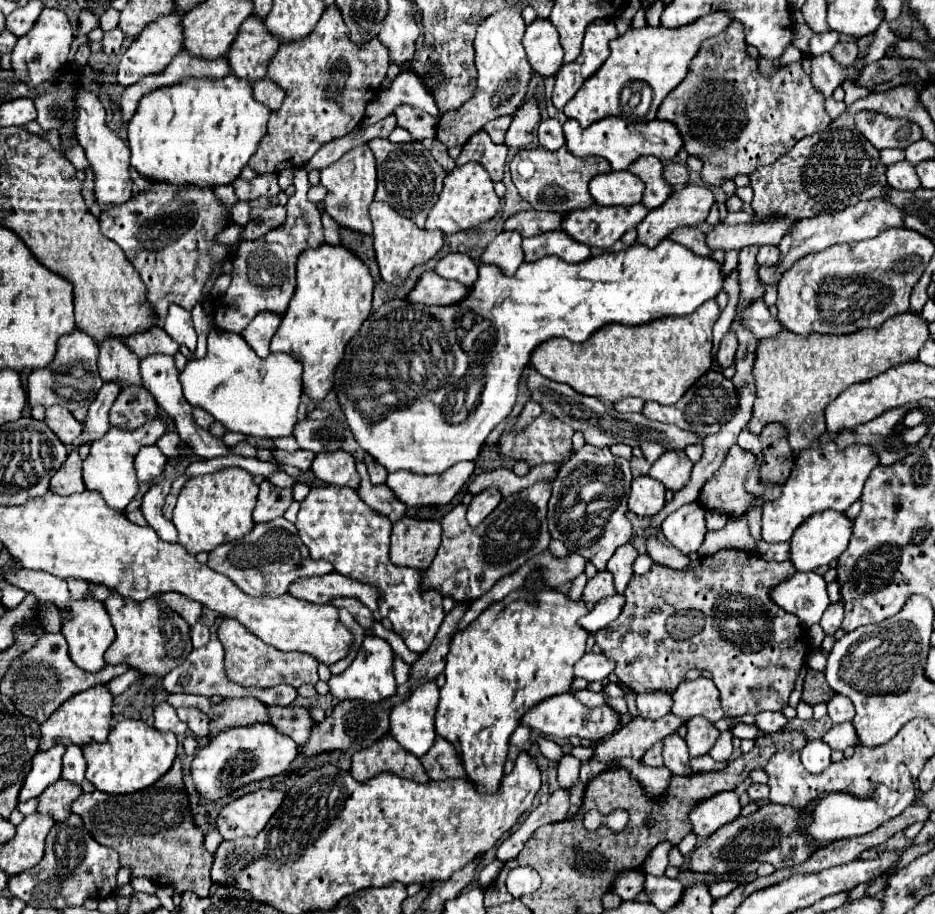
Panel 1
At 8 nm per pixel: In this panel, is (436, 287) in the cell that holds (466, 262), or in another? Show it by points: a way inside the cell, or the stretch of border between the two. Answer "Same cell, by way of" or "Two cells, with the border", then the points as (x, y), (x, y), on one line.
Two cells, with the border (433, 271), (442, 278), (461, 282), (464, 286), (470, 288)

